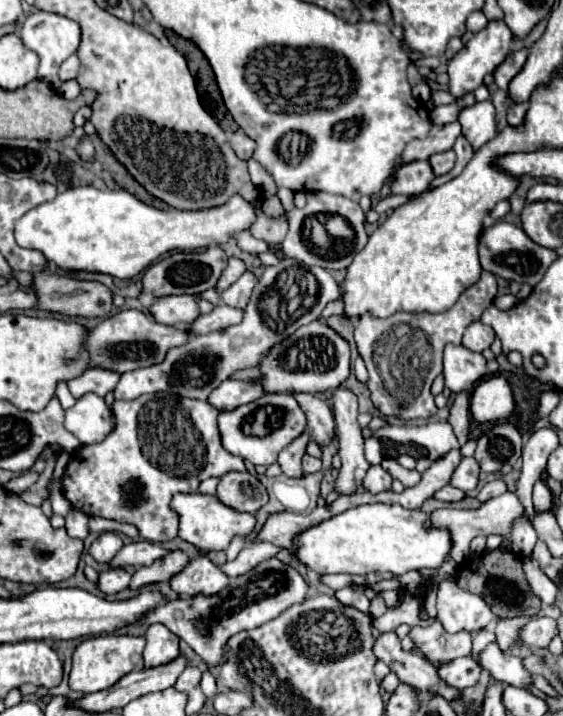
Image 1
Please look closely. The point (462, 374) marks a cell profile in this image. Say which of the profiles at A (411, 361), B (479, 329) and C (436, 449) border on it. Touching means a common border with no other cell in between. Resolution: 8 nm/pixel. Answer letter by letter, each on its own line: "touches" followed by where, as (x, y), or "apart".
A: touches (442, 354)
B: touches (470, 349)
C: apart

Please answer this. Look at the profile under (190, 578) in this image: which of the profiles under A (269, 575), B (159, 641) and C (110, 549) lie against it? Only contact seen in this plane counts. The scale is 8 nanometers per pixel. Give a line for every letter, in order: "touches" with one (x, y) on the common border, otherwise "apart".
A: touches (206, 595)
B: apart
C: apart

